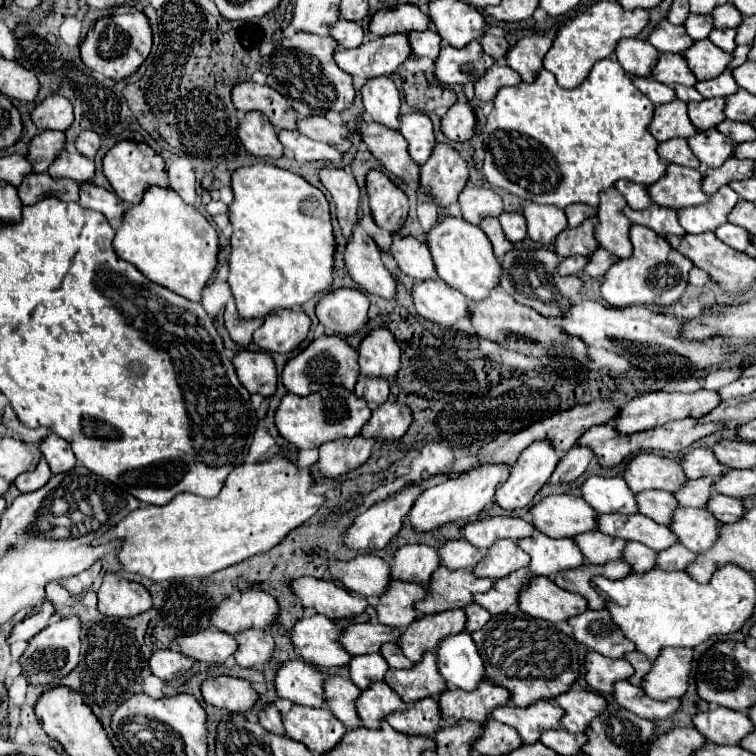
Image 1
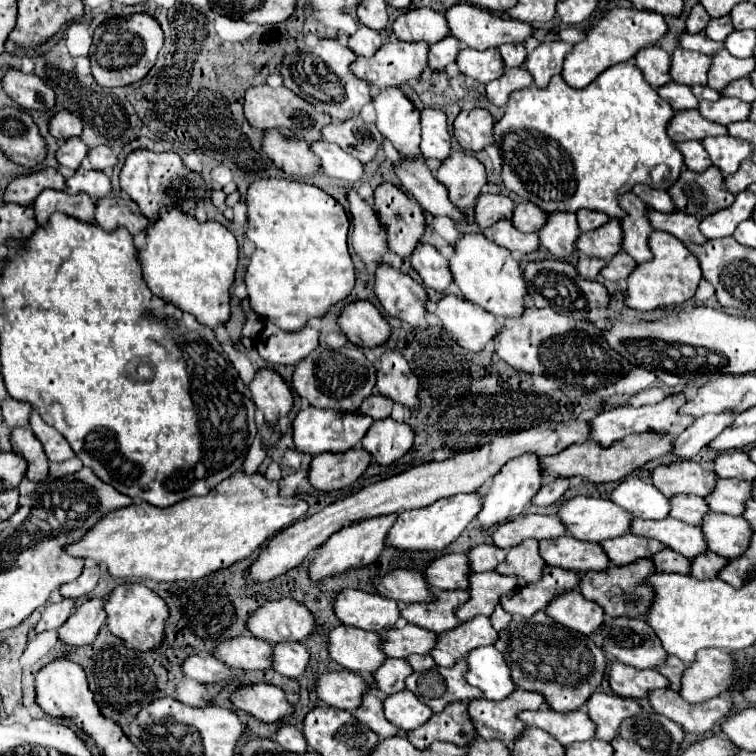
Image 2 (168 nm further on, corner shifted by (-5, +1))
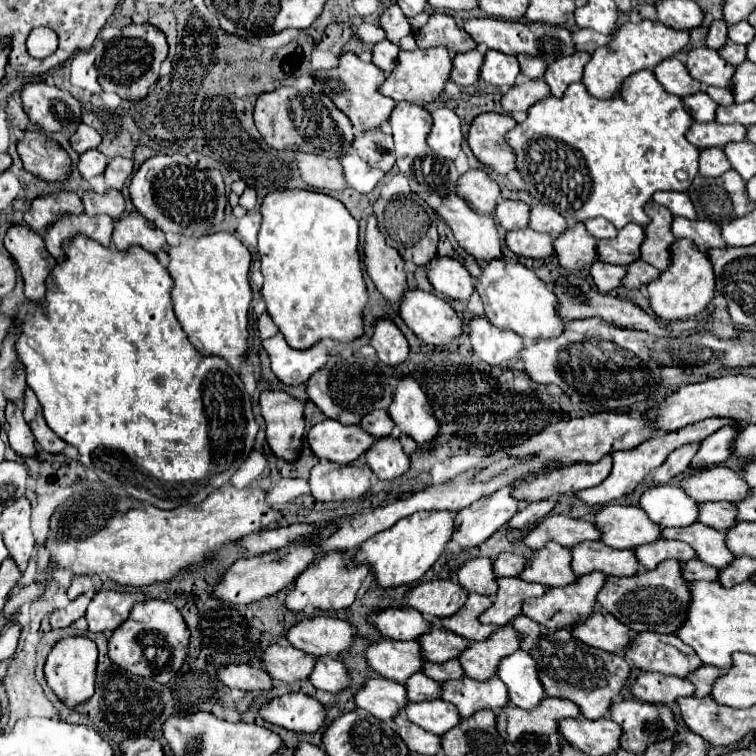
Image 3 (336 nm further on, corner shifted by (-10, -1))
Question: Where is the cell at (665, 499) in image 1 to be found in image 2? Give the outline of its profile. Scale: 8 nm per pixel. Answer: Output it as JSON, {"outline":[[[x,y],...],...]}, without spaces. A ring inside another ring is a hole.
{"outline":[[[672,496],[670,498],[670,516],[686,524],[700,524],[702,516],[708,512],[704,498],[700,496]]]}

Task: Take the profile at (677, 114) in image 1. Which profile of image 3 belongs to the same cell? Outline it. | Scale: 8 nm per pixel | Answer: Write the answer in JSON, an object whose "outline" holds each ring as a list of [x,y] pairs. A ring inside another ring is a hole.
{"outline":[[[693,122],[691,130],[687,132],[687,140],[691,140],[697,148],[713,148],[719,146],[723,148],[729,142],[743,142],[747,136],[747,128],[739,124],[719,124],[719,122],[709,122],[709,124],[699,124]]]}

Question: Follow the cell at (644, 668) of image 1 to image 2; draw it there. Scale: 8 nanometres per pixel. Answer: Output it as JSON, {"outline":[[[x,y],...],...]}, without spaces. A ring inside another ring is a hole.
{"outline":[[[668,656],[668,658],[664,660],[664,664],[658,666],[656,670],[662,672],[662,676],[666,676],[666,678],[670,680],[670,686],[668,686],[668,688],[674,690],[674,684],[680,682],[680,676],[682,676],[684,668],[686,668],[686,664],[684,664],[682,660],[676,660],[674,656]]]}

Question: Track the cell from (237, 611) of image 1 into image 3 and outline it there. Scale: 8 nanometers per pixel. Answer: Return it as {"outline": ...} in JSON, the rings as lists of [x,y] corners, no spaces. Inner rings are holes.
{"outline":[[[317,616],[303,620],[287,632],[287,640],[311,656],[337,656],[351,648],[357,630],[351,622]]]}

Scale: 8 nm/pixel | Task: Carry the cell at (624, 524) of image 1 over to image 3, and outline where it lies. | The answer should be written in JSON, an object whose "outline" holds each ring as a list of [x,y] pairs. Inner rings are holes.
{"outline":[[[701,522],[687,526],[687,528],[663,528],[663,538],[667,540],[683,540],[689,546],[695,548],[699,560],[707,562],[709,566],[723,568],[731,558],[735,558],[727,544],[725,544],[725,532],[713,530]]]}

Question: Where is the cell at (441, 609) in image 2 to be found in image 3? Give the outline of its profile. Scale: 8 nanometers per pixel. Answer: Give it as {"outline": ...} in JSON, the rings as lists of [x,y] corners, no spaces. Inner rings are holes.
{"outline":[[[469,594],[467,604],[451,618],[443,618],[443,620],[433,620],[441,622],[447,630],[467,638],[467,640],[487,640],[491,632],[495,632],[499,626],[491,626],[491,624],[481,624],[479,622],[479,614],[483,614],[483,610],[487,610],[493,604],[491,596],[483,596],[483,594]]]}

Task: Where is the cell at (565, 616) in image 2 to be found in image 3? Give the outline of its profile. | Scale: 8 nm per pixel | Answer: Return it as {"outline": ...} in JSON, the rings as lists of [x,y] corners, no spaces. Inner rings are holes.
{"outline":[[[595,612],[585,624],[575,626],[573,636],[587,646],[593,646],[611,654],[619,654],[621,650],[625,650],[627,644],[631,644],[629,628],[623,626],[611,614],[603,616],[601,612]]]}

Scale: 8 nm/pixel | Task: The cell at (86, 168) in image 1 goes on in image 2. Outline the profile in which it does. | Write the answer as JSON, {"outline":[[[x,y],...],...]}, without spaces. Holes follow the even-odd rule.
{"outline":[[[80,166],[70,178],[66,178],[66,192],[70,194],[86,192],[92,198],[102,198],[102,196],[108,196],[110,190],[112,186],[110,186],[108,174],[98,170],[84,170]]]}

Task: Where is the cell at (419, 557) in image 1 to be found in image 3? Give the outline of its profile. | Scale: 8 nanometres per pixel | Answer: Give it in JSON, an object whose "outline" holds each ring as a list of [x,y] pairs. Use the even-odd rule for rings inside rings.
{"outline":[[[473,558],[467,560],[459,570],[457,570],[459,582],[469,590],[477,594],[487,594],[493,596],[497,586],[497,574],[493,570],[493,560],[491,558]]]}

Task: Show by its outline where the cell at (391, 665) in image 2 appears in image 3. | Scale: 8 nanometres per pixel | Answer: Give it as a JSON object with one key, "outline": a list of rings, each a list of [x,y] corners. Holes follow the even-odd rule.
{"outline":[[[423,672],[413,674],[407,682],[405,682],[407,694],[411,702],[423,702],[423,700],[435,700],[441,698],[441,684],[427,678]]]}

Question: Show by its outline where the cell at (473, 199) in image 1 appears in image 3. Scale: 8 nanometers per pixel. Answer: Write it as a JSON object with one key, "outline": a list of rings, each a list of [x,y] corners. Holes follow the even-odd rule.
{"outline":[[[503,200],[499,202],[495,216],[499,226],[503,226],[505,230],[521,230],[529,226],[529,212],[529,204],[521,200]]]}

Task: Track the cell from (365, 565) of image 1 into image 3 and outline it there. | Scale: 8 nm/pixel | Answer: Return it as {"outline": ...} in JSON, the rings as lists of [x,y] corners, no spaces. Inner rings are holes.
{"outline":[[[431,580],[417,584],[407,594],[407,604],[425,616],[449,618],[465,606],[469,590],[453,580]]]}

